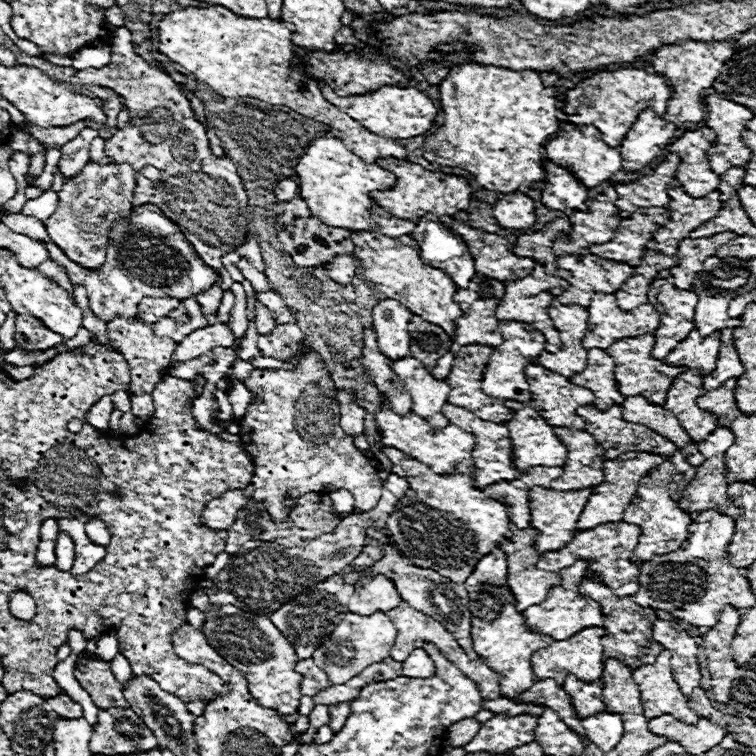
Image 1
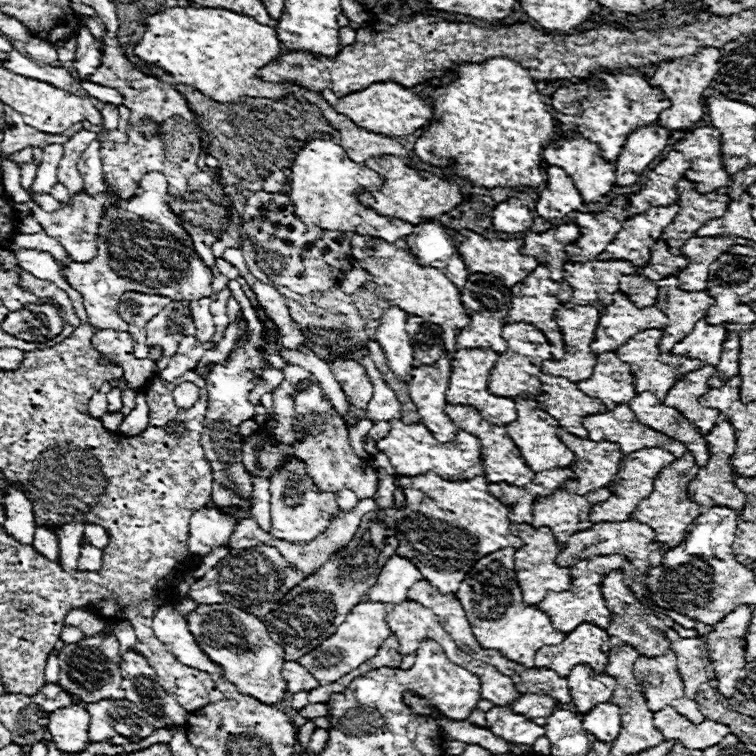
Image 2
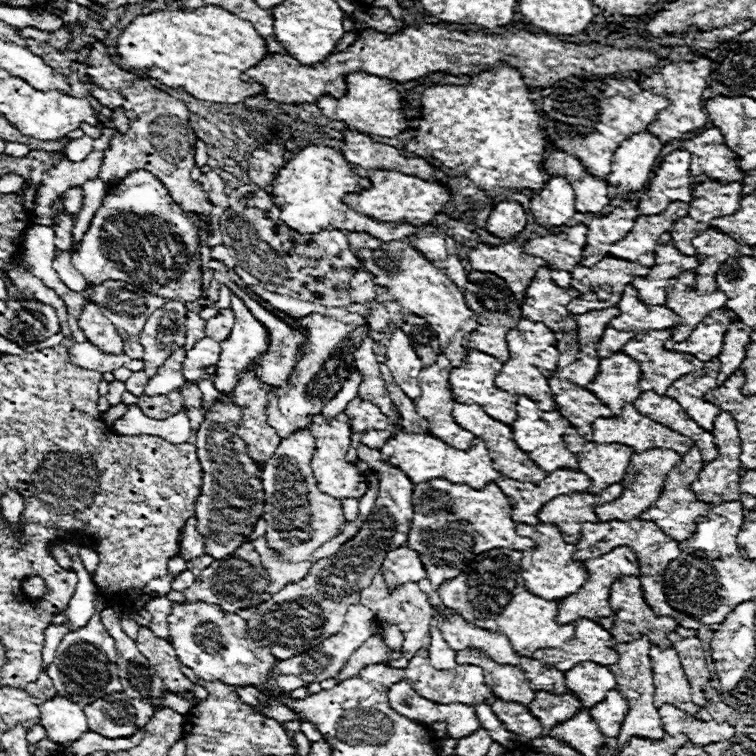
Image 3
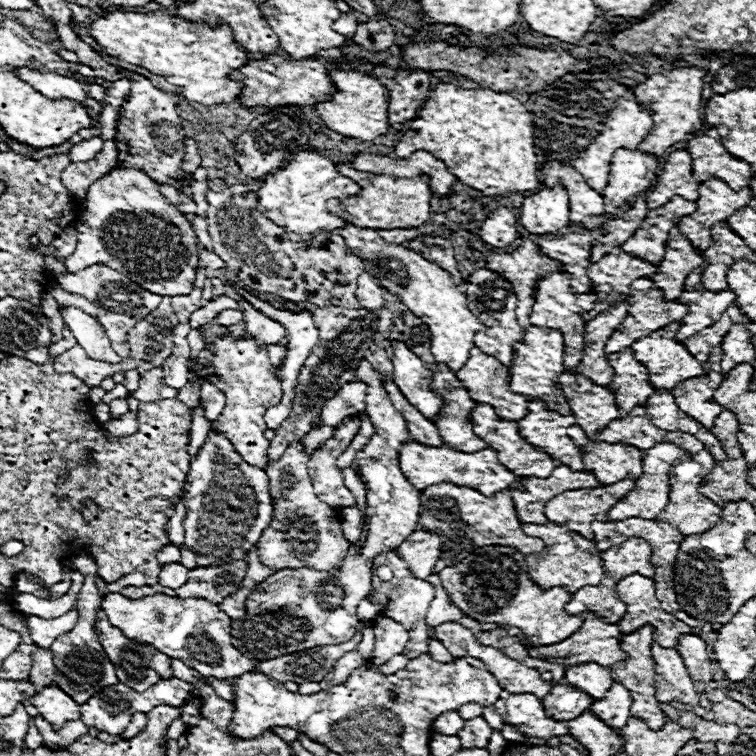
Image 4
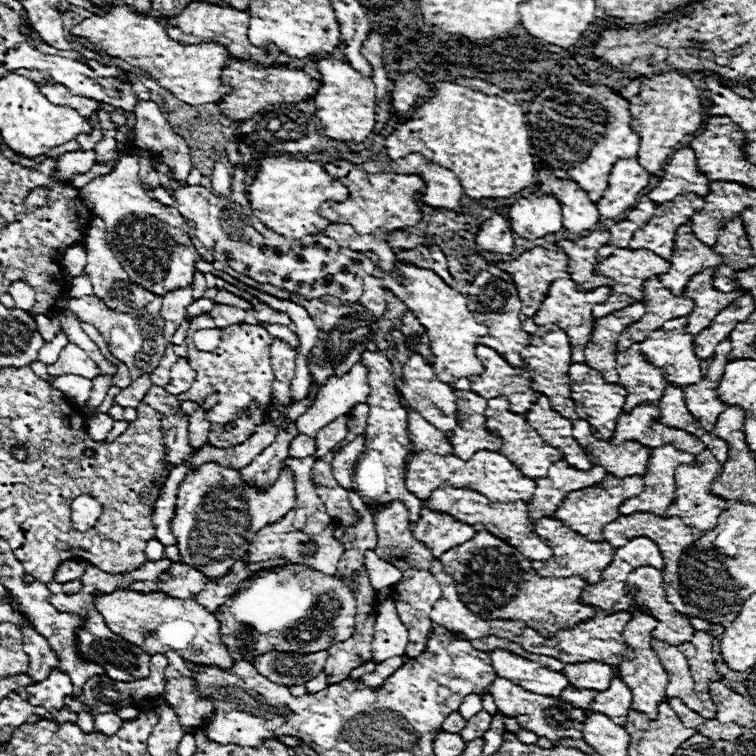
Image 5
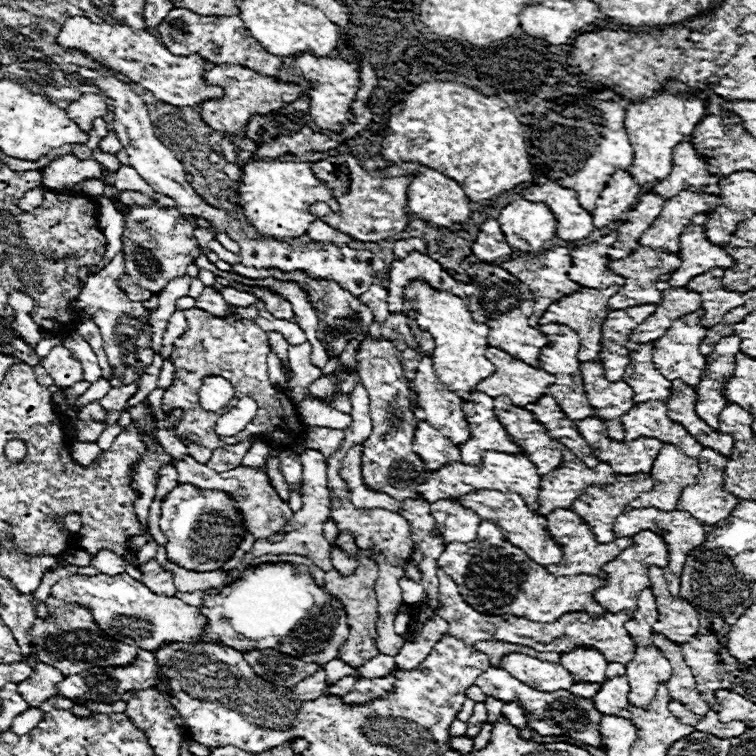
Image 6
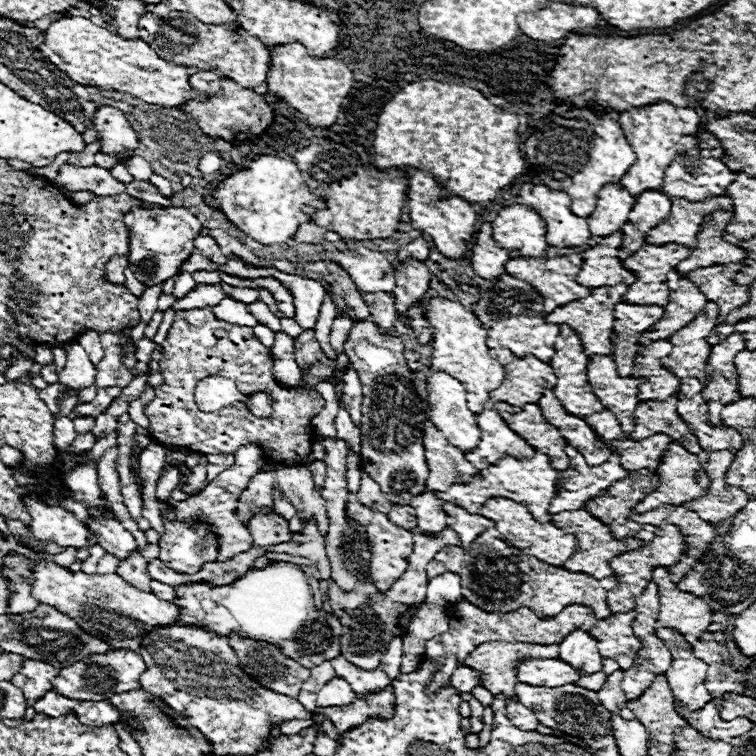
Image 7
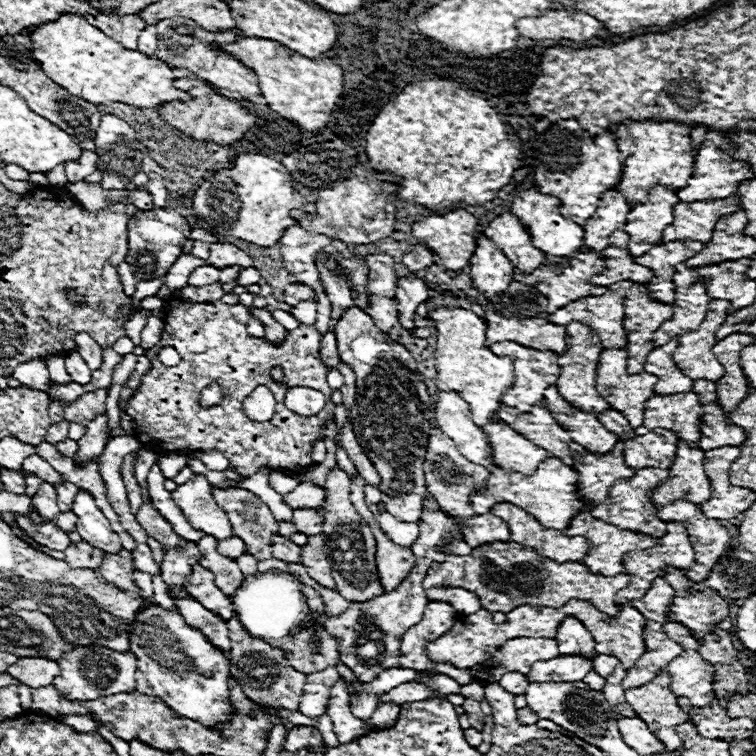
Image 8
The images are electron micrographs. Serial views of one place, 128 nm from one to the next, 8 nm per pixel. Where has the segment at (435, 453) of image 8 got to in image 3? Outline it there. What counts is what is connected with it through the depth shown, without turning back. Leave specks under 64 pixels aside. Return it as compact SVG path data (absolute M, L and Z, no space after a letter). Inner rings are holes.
M380 364L380 372L382 372L382 380L384 380L384 386L386 386L390 398L400 408L400 414L402 414L402 430L408 430L408 432L428 432L428 422L422 416L416 414L414 402L394 382L392 372L388 370L386 364Z

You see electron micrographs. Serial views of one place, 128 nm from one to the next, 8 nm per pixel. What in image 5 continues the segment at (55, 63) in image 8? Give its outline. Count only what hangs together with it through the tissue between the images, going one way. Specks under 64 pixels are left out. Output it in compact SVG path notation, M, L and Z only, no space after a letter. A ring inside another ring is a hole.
M124 2L112 4L112 10L108 10L104 16L92 16L76 24L72 34L96 44L108 56L122 58L128 64L148 72L162 88L170 90L178 100L190 106L220 102L230 92L228 84L220 84L220 70L232 60L222 44L180 44L168 36L160 18L136 14L126 8Z

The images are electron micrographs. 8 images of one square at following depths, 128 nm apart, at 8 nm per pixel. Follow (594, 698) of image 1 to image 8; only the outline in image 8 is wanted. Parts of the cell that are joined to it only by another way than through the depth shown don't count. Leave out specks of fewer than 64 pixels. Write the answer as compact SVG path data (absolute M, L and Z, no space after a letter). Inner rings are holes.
M566 618L556 634L556 642L560 648L562 656L584 656L594 660L596 658L596 650L594 650L594 638L592 634L584 628L584 624L576 618Z

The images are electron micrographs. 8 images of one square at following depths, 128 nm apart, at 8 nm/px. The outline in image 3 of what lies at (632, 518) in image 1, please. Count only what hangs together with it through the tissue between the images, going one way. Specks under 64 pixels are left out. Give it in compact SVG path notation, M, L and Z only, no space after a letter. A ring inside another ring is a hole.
M696 448L688 450L688 452L682 456L682 460L668 472L668 476L666 476L666 480L664 480L664 492L660 494L660 500L658 500L656 504L652 504L652 508L644 510L644 512L640 514L640 520L652 520L656 526L662 528L664 534L672 536L672 540L676 540L676 542L688 540L688 536L694 534L696 518L704 516L704 514L710 510L708 504L696 500L696 496L694 496L694 492L692 492L692 488L690 488L690 482L696 480L698 472L700 472L702 468L704 468L704 462L702 462L700 452L698 452Z

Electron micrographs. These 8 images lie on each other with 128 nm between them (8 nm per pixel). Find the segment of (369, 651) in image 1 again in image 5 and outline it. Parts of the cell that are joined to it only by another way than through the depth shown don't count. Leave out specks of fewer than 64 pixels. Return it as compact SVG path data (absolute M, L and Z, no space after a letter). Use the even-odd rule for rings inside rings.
M328 650L312 652L312 654L292 654L292 652L268 652L264 656L254 658L254 666L258 672L284 686L306 684L312 676L318 676L328 660Z

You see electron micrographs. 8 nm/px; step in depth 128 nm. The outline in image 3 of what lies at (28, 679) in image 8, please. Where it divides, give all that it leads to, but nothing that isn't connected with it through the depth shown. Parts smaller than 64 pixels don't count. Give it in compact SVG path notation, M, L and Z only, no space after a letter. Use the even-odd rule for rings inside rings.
M56 696L38 708L42 726L46 728L46 736L52 742L76 742L84 732L88 732L84 710L68 698Z

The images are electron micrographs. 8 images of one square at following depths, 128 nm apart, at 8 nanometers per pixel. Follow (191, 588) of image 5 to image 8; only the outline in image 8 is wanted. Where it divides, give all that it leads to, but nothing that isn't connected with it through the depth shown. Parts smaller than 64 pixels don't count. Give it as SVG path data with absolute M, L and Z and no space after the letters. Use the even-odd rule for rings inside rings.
M120 550L118 554L108 554L102 562L102 566L96 570L98 574L102 574L108 582L116 584L118 588L124 588L132 594L138 594L138 586L134 582L134 560L132 554L128 550Z

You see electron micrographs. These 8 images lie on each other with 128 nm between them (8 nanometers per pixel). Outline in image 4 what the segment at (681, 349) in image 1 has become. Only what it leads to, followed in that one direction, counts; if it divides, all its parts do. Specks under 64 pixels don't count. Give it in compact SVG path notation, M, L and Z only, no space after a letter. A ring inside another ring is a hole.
M736 304L728 306L728 310L716 320L716 324L696 332L696 336L690 336L686 340L682 340L682 344L688 348L688 352L692 352L692 356L696 356L696 360L700 362L706 362L708 356L710 356L710 350L720 346L724 336L728 334L728 330L732 328L732 324L738 324L738 322L748 322L748 318L740 312L740 308Z

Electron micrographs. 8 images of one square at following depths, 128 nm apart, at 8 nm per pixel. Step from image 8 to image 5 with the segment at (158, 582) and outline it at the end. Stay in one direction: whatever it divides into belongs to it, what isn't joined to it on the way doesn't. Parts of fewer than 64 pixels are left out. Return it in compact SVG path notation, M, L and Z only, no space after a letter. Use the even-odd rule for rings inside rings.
M284 564L270 570L260 570L250 580L244 580L240 590L234 596L230 596L218 612L214 612L214 616L220 622L222 640L232 654L242 654L252 658L272 650L310 654L326 650L336 642L344 642L352 636L354 618L356 618L356 594L352 592L350 582L352 582L350 576L348 578L328 576L300 564Z

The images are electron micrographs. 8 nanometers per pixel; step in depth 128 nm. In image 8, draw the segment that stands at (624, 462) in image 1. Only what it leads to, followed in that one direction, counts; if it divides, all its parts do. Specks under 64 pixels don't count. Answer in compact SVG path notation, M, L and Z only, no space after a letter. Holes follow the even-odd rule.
M684 440L676 444L676 460L670 466L670 478L652 492L652 502L664 506L672 500L688 500L702 504L710 498L710 480L704 474L704 452L700 448L688 448Z

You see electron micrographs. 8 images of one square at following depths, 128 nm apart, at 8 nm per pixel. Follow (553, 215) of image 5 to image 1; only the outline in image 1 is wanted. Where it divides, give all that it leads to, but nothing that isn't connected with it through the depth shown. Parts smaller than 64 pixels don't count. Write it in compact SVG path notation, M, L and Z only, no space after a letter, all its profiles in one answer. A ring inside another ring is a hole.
M552 160L544 162L544 190L542 204L550 210L578 210L586 198L588 188L564 166L554 164Z

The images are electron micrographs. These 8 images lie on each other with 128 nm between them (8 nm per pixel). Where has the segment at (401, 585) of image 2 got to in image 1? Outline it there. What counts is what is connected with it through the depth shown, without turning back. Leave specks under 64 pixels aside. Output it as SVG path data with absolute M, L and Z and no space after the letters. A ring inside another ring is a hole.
M376 576L374 580L368 580L356 588L354 596L348 602L348 612L370 616L374 612L388 612L400 602L402 598L398 596L394 584L384 576Z

